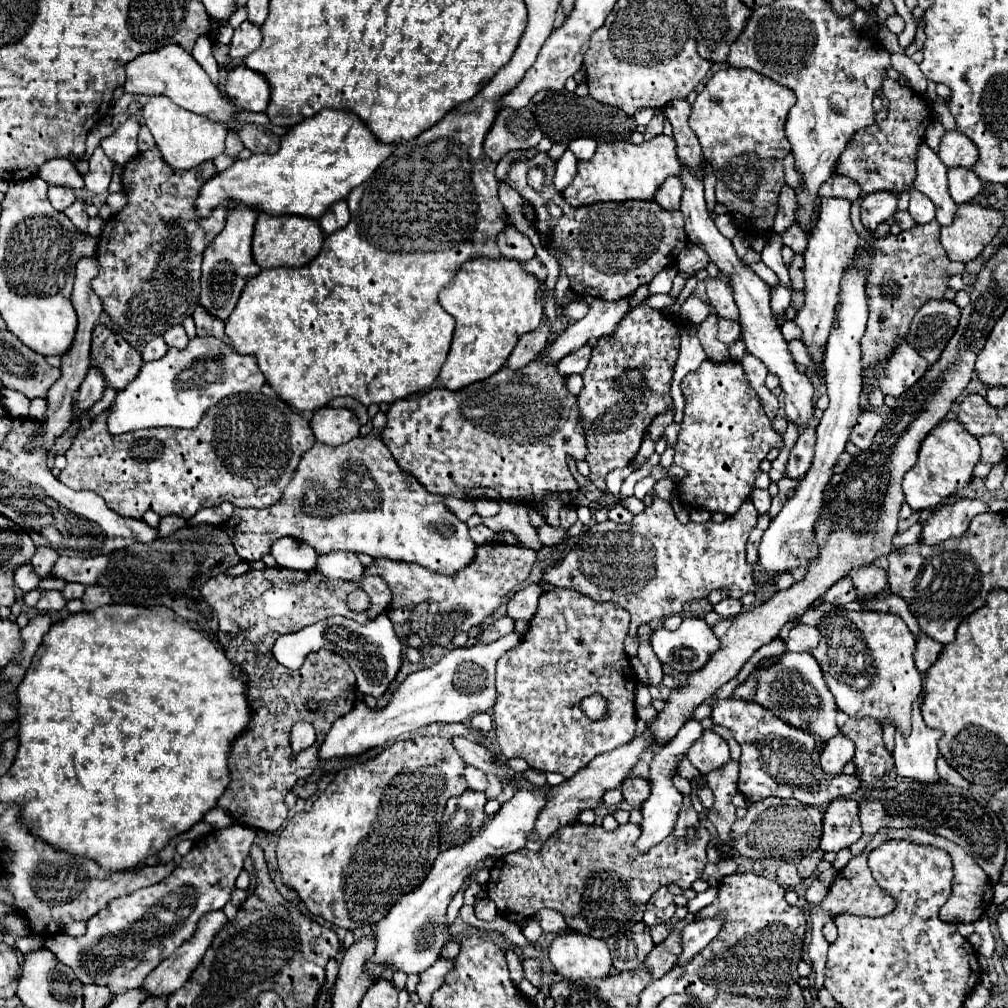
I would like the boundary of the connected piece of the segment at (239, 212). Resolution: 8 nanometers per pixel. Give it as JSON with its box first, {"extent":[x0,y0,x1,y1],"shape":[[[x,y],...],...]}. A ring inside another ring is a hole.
{"extent":[199,202,261,320],"shape":[[[239,202],[239,206],[233,206],[229,210],[223,232],[219,232],[219,236],[215,236],[215,240],[203,252],[199,304],[207,312],[211,312],[213,316],[217,316],[221,320],[229,318],[231,310],[235,308],[235,304],[239,300],[239,294],[241,294],[245,282],[249,278],[257,276],[261,270],[259,264],[253,260],[253,254],[251,254],[253,226],[255,226],[257,216],[259,216],[259,210],[255,210],[255,206],[243,206],[243,202]]]}

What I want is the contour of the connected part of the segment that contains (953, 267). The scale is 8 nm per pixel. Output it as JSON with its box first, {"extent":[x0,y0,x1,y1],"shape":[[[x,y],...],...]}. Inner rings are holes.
{"extent":[861,220,965,406],"shape":[[[933,220],[923,226],[913,226],[911,230],[902,231],[898,235],[889,234],[877,240],[877,250],[871,266],[871,276],[867,280],[867,302],[869,302],[869,322],[867,332],[861,340],[863,348],[863,378],[873,378],[869,402],[871,406],[883,404],[883,392],[877,382],[877,366],[889,354],[895,336],[907,336],[909,324],[917,310],[927,300],[941,300],[945,290],[949,288],[949,278],[955,274],[963,274],[965,264],[951,262],[945,256],[945,250],[939,242],[939,222]],[[871,368],[871,372],[867,372]]]}

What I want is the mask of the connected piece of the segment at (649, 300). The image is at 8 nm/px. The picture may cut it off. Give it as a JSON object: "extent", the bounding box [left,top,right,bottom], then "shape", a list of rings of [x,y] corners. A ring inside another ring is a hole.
{"extent":[645,294,675,310],"shape":[[[651,294],[651,296],[645,298],[645,304],[647,304],[647,306],[653,306],[653,308],[657,308],[657,310],[669,308],[673,302],[675,302],[675,298],[671,298],[669,294]]]}

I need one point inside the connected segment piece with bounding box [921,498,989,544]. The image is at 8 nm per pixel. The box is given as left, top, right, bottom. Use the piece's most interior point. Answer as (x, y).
(947, 521)

